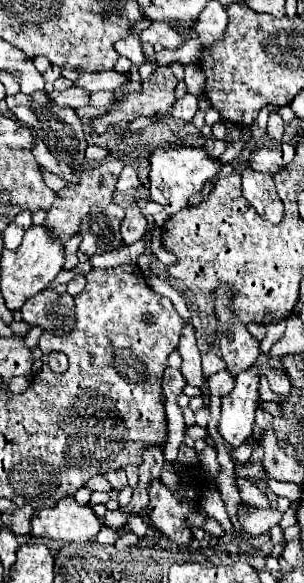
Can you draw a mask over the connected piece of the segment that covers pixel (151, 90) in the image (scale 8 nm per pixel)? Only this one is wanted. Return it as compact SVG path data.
M153 74L141 80L143 90L137 94L127 94L117 102L117 108L109 110L103 116L91 120L91 128L95 134L103 134L107 126L121 122L121 120L135 120L135 118L165 118L171 114L175 102L175 86L177 78L173 74Z

